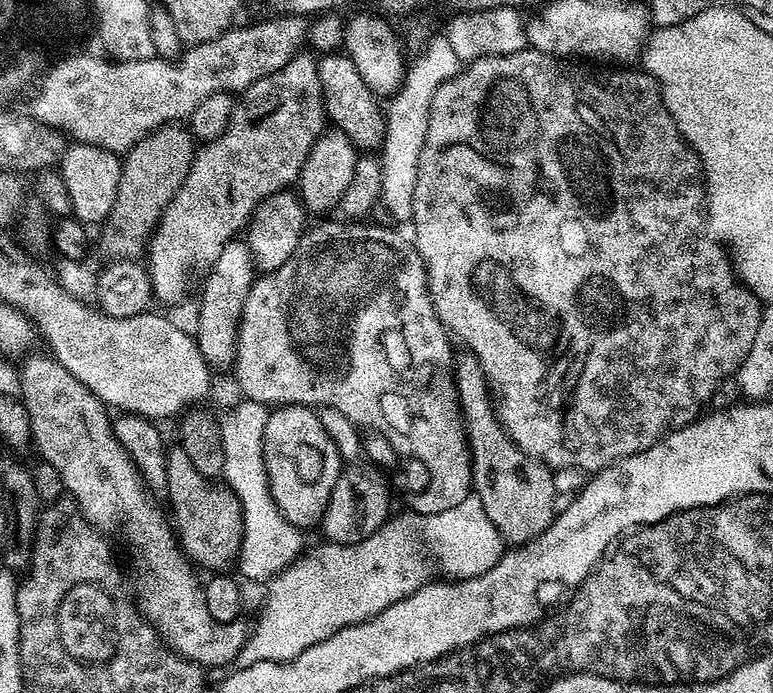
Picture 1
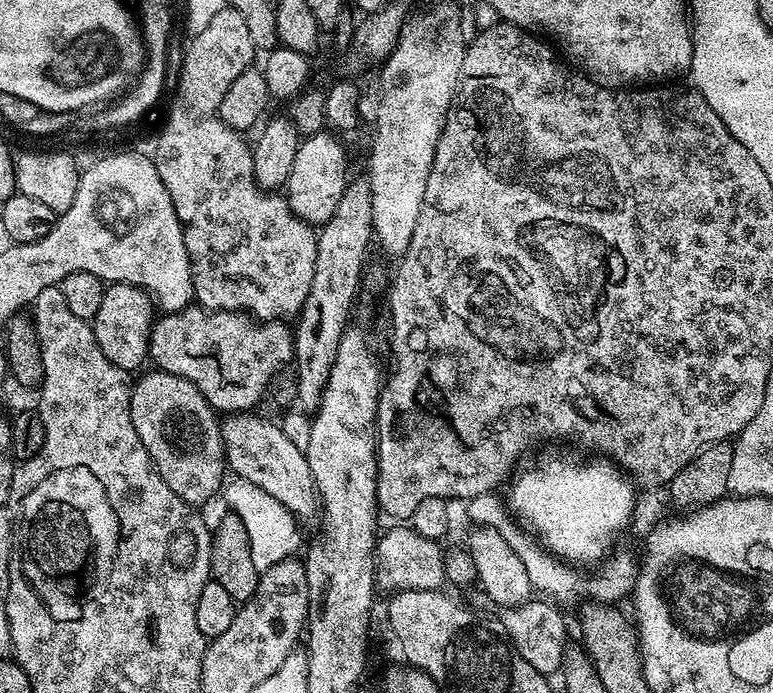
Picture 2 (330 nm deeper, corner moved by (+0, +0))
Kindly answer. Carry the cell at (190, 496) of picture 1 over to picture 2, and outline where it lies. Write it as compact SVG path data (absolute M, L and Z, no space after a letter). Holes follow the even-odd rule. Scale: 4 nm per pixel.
M151 371L132 384L130 418L134 418L134 430L138 430L138 438L142 438L146 454L150 454L158 474L162 474L162 482L166 482L166 486L170 486L170 490L174 490L174 494L178 494L182 502L201 506L200 504L206 503L216 491L216 495L221 491L226 480L224 439L220 433L221 417L212 403L198 390L198 386L194 386L186 378L178 378L169 372Z

